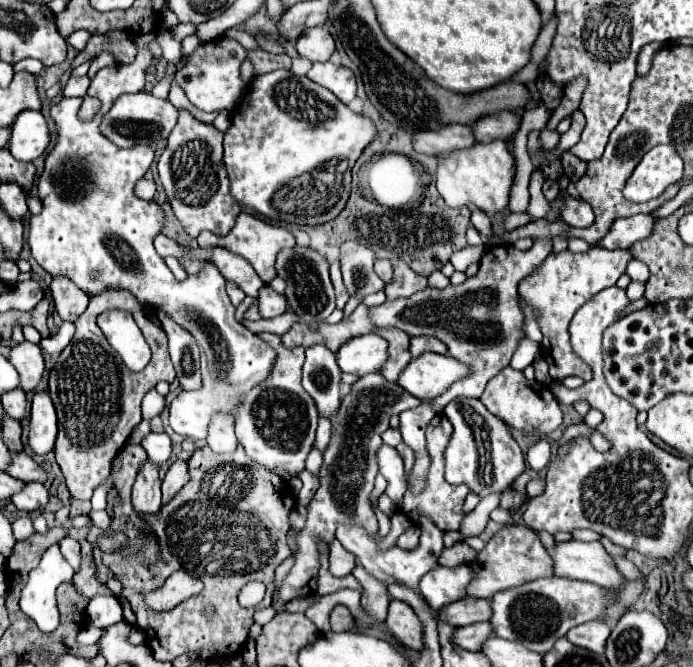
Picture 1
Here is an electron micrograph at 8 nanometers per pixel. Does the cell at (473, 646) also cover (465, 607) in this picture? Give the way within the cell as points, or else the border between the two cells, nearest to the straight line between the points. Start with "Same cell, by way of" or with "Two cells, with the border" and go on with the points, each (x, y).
Two cells, with the border (455, 627), (468, 626), (468, 624), (477, 624), (480, 622), (489, 621)

